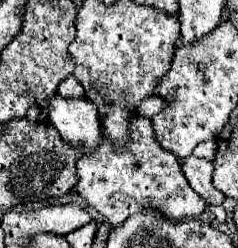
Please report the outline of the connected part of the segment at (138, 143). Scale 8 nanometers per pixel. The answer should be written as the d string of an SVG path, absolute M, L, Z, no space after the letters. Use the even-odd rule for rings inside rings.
M135 117L131 119L129 127L131 143L127 149L117 149L101 127L99 147L77 161L79 183L75 185L75 191L111 225L123 223L125 217L141 211L143 207L153 207L173 221L199 217L207 209L207 201L191 189L181 173L179 159L155 143L149 119Z

